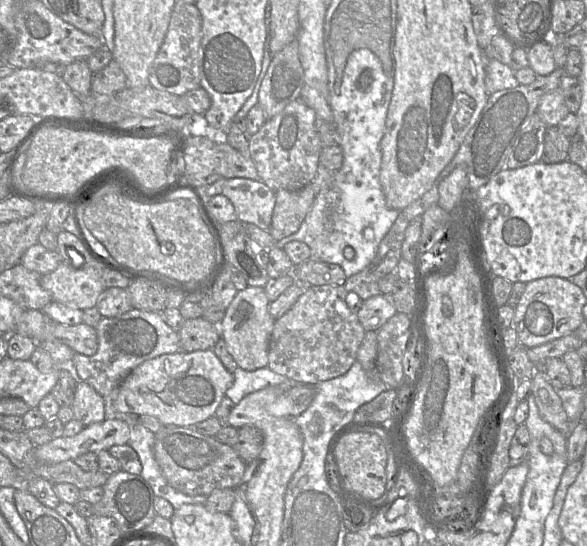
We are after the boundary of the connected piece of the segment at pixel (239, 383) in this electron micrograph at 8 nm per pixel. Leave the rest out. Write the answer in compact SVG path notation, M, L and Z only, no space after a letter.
M268 366L254 371L246 371L238 367L235 372L233 372L233 376L233 384L227 389L226 396L229 397L234 404L238 404L245 396L253 392L266 387L278 386L287 380L292 380L273 372Z

